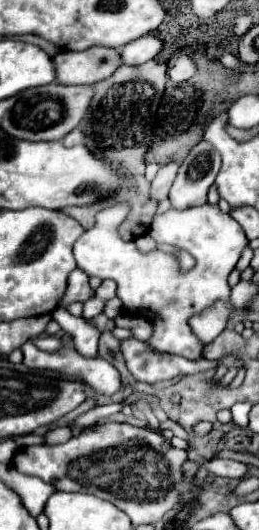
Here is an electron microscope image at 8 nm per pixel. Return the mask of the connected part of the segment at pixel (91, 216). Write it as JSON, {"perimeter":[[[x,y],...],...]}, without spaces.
{"perimeter":[[[93,204],[93,206],[87,206],[87,208],[65,208],[63,212],[73,216],[83,228],[93,228],[95,226],[95,214],[99,212],[101,204]]]}

